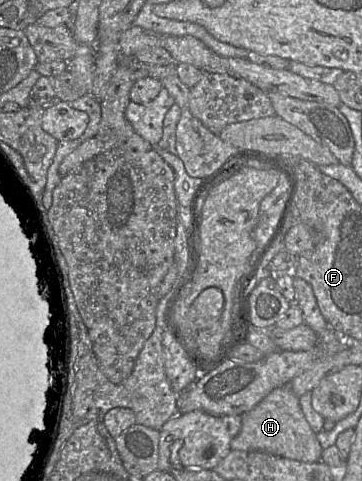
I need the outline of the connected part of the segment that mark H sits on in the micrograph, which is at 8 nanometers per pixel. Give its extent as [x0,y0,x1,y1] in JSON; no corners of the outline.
[231,385,323,463]

